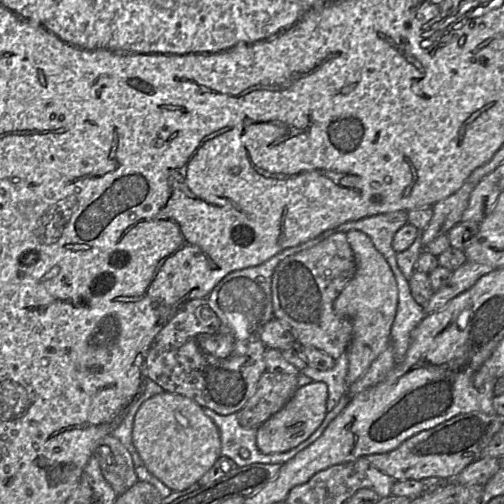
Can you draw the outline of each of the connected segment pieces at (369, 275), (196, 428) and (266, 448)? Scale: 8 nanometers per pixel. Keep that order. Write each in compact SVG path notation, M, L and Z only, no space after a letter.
M357 230L347 232L346 236L354 254L356 271L334 301L334 311L348 318L353 326L352 339L347 349L349 370L346 382L349 386L356 382L390 345L391 327L398 305L398 288L389 264L376 250L371 239Z
M167 391L141 404L133 421L132 442L147 470L172 491L183 490L197 483L221 456L219 429L204 413L204 409L188 397Z
M315 382L298 388L287 404L257 428L256 444L263 454L287 452L307 440L322 424L327 411L328 387Z

